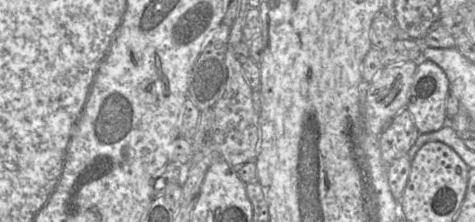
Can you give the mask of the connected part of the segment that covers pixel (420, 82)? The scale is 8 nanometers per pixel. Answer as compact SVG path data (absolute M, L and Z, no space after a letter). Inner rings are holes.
M421 59L413 75L406 109L420 134L435 132L449 121L446 113L449 81L434 62Z

